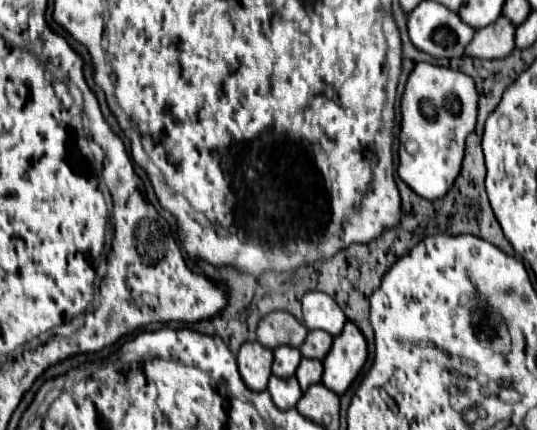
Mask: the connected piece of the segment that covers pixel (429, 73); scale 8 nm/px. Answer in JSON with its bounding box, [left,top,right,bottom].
[398,63,478,201]

